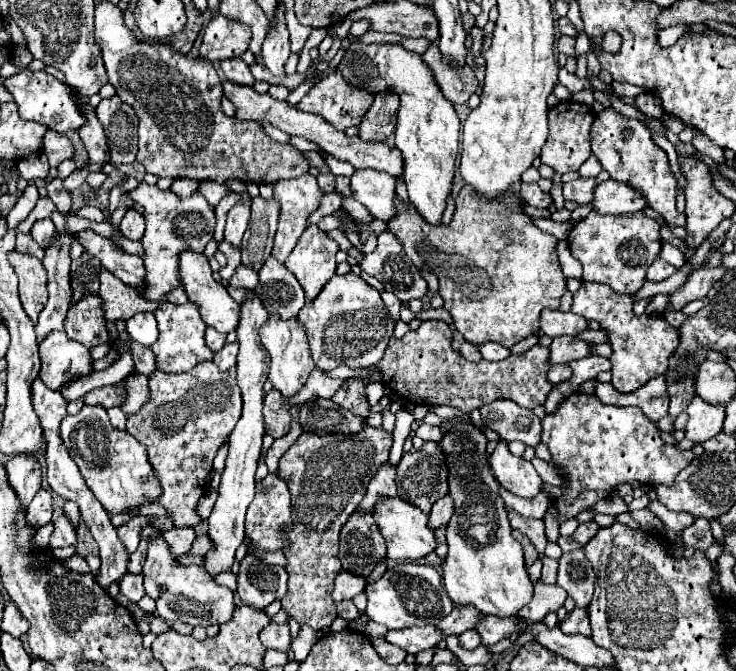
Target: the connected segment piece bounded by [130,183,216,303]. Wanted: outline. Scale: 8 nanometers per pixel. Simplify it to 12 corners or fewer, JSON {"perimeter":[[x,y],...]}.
{"perimeter":[[140,183],[146,277],[136,291],[162,303],[180,283],[180,255],[212,239],[214,207]]}

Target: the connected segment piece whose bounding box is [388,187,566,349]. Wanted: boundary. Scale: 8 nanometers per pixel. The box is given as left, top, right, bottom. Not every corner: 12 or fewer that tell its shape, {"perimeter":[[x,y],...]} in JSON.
{"perimeter":[[456,197],[390,233],[470,343],[512,347],[558,309],[558,239],[522,201]]}

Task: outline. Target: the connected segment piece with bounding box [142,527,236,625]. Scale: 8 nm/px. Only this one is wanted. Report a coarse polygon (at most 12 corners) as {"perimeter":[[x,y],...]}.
{"perimeter":[[152,527],[144,589],[172,625],[224,625],[234,593],[202,567],[178,567]]}

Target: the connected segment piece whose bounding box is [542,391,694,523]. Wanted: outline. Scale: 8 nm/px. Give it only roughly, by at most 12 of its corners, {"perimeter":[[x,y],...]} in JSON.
{"perimeter":[[572,393],[542,419],[564,523],[694,459],[638,407]]}

